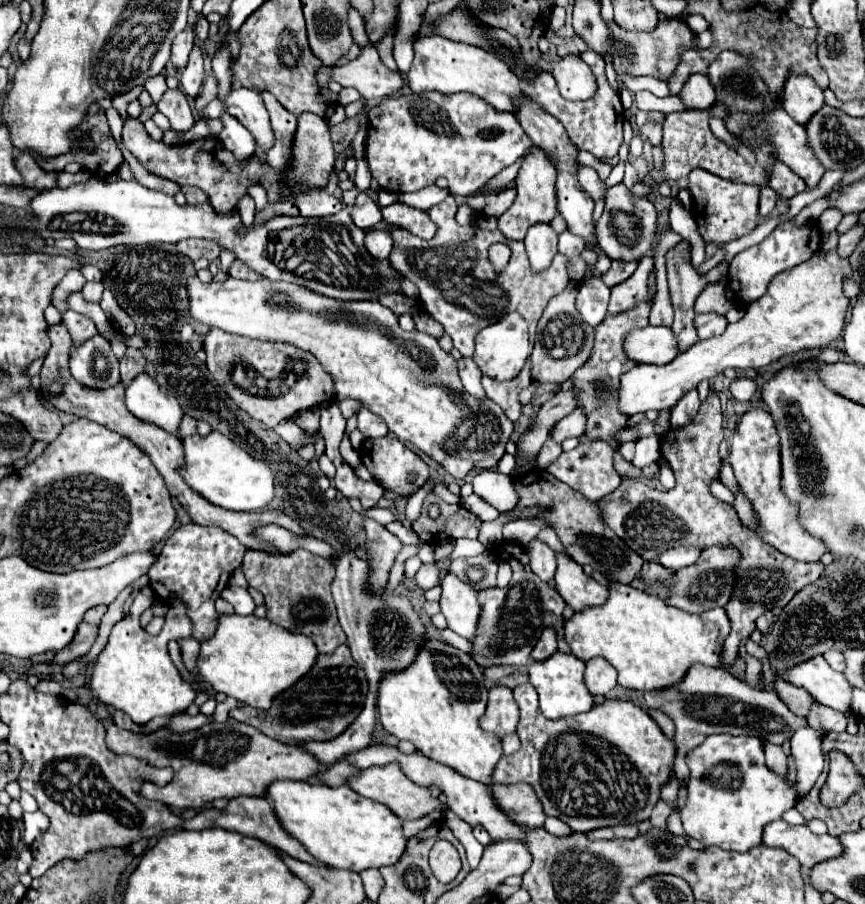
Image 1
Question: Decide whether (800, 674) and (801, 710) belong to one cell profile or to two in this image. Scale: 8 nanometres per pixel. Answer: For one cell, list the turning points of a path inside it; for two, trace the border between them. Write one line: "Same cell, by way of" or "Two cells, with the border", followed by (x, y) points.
Two cells, with the border (777, 677), (787, 680), (789, 681), (789, 683), (792, 683), (797, 687), (802, 687), (803, 689), (806, 689), (813, 696), (813, 699), (816, 700)

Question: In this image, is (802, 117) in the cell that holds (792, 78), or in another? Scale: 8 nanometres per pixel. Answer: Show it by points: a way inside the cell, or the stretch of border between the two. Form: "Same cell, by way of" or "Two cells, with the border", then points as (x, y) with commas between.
Same cell, by way of (803, 97)

